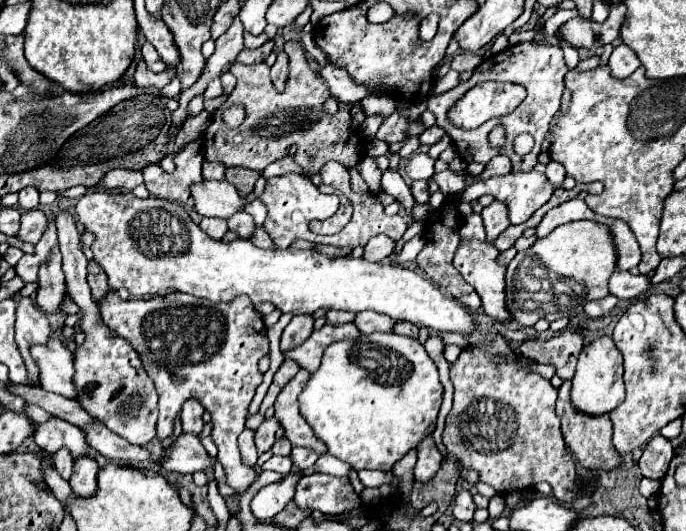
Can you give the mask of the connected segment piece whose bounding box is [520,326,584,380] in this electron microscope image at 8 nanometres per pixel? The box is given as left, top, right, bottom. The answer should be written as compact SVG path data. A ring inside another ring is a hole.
M564 328L562 334L548 340L526 340L520 344L520 354L538 362L556 366L556 374L562 380L574 376L576 358L584 348L584 334L578 328Z

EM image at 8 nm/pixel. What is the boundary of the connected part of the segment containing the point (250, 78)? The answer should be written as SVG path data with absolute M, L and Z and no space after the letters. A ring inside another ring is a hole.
M296 40L286 42L284 51L289 58L289 77L286 82L288 86L284 94L278 94L274 90L266 64L252 64L252 66L240 62L232 64L230 72L238 78L238 84L228 96L228 100L210 118L210 126L206 128L204 134L204 158L210 162L218 160L226 168L244 166L262 172L268 164L284 158L290 146L296 146L294 160L308 174L318 172L330 160L340 162L346 168L354 168L364 156L364 146L362 138L352 130L352 116L350 116L352 106L338 102L338 112L326 114L324 102L332 94L328 92L328 86L324 86L320 74L316 74L316 70L310 68L300 42ZM234 104L244 104L248 116L240 128L230 130L222 122L222 112Z

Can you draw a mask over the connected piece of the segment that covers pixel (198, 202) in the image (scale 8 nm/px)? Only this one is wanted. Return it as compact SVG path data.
M202 180L190 186L190 194L194 198L196 212L214 214L218 218L230 218L232 214L242 210L246 202L256 199L253 191L247 198L240 198L236 188L226 180Z

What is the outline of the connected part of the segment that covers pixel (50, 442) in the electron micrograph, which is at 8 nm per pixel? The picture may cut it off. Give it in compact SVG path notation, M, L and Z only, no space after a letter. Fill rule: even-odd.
M50 416L44 424L36 424L32 438L36 446L40 446L48 454L54 454L64 446L72 452L74 458L88 454L84 432L78 426L72 426L70 422L64 422L56 416Z

